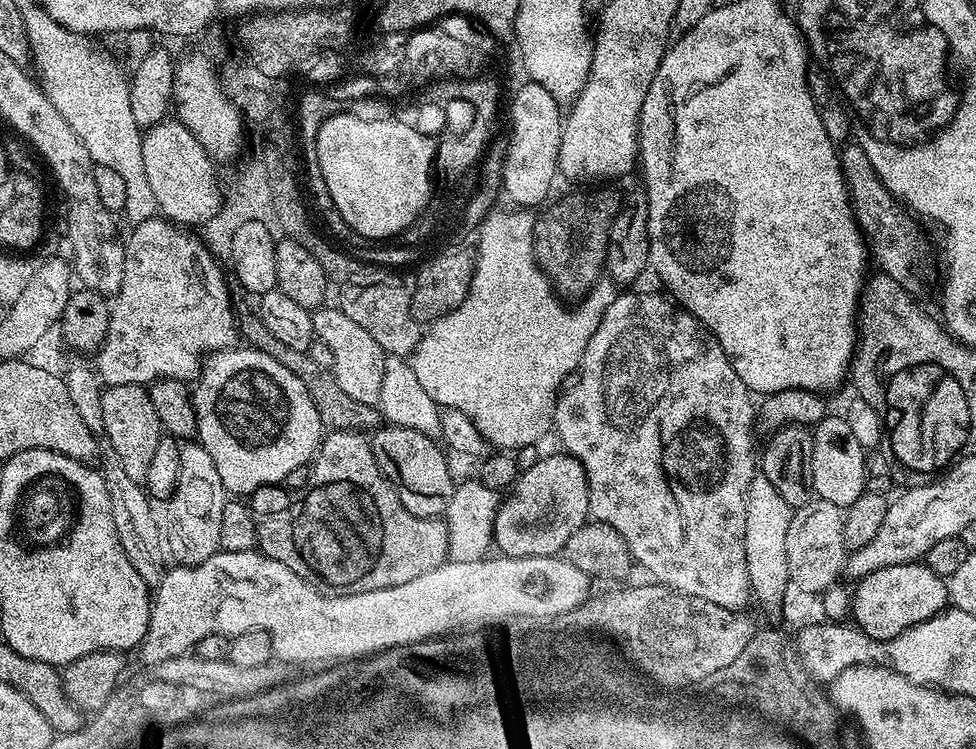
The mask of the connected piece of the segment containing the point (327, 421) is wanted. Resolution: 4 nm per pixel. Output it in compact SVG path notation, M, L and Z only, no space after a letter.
M241 315L238 320L238 332L247 347L265 352L270 358L277 359L302 380L302 386L306 386L306 394L310 394L320 415L321 425L325 429L368 434L381 427L382 415L379 407L354 402L354 398L350 398L350 394L346 394L346 390L342 390L342 386L338 386L335 376L329 369L318 366L318 362L314 362L314 358L307 351L294 350L294 346L286 346L286 342L278 342L278 338L274 338L274 334L270 334L270 330L266 330L259 315Z

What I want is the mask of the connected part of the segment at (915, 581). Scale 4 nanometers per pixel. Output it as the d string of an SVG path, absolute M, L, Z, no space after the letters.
M913 562L902 566L886 566L886 570L874 570L874 574L866 574L866 578L855 581L850 616L855 626L870 639L890 640L934 618L949 604L945 577L934 574L927 563Z

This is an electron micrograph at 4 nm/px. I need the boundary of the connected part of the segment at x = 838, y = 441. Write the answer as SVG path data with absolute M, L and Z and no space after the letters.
M829 414L811 433L813 442L813 490L819 499L834 502L847 510L866 492L866 450L850 431L850 422L843 415Z

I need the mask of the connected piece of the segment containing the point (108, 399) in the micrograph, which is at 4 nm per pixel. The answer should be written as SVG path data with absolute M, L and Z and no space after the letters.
M113 384L105 387L102 391L102 422L104 436L114 454L118 454L126 475L143 482L146 470L150 470L150 457L154 455L162 435L158 413L150 402L147 387L143 384Z

